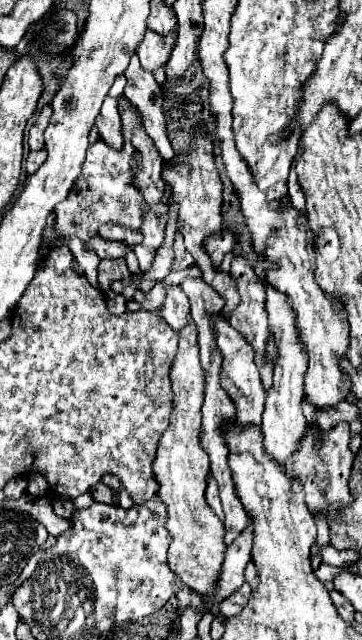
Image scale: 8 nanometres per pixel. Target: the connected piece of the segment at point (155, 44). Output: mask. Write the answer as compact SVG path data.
M146 31L142 43L136 49L136 55L140 57L142 69L154 73L156 69L166 65L170 57L170 49L174 49L174 35L162 37L154 31Z

